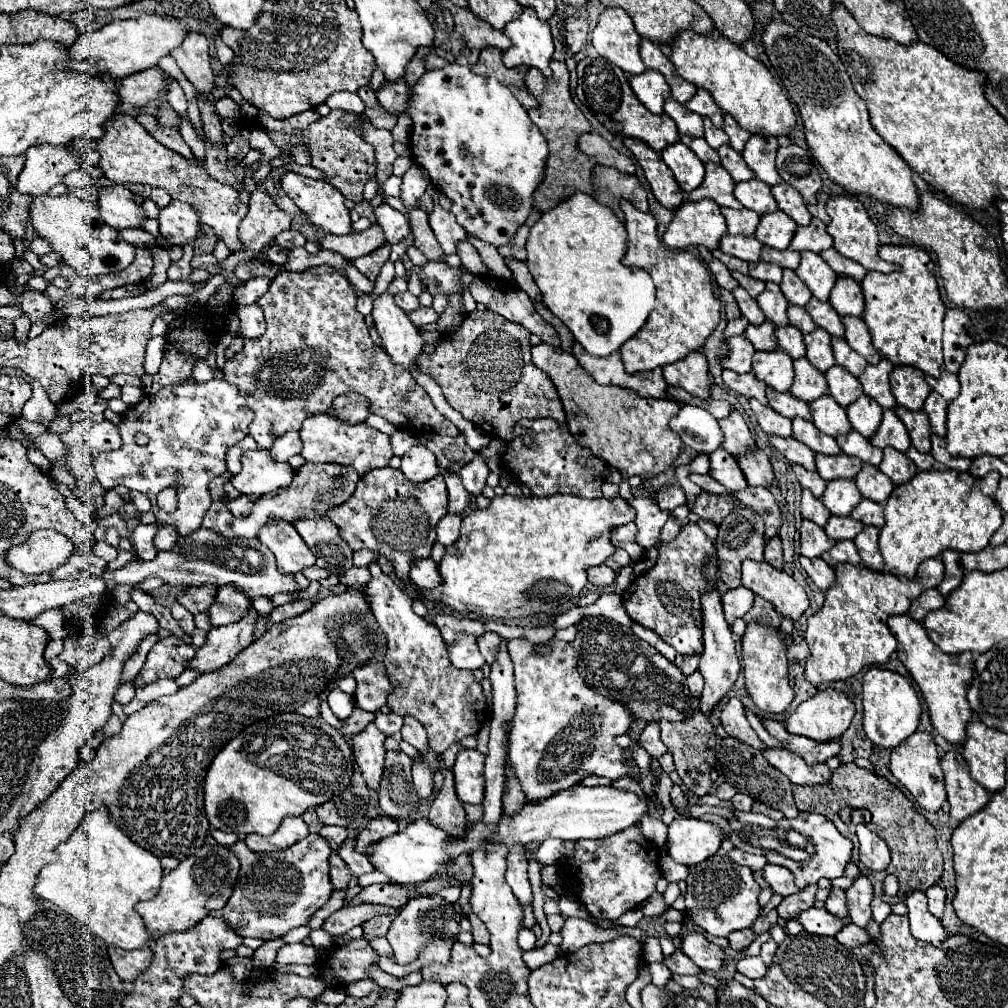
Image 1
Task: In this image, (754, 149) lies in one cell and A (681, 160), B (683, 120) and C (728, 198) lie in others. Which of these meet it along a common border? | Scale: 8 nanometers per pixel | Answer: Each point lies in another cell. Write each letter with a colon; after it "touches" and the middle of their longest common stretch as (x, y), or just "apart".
A: apart
B: apart
C: apart

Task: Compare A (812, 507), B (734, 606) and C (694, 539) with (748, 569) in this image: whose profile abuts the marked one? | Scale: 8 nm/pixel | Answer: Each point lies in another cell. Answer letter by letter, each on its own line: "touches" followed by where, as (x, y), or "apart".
A: apart
B: touches (748, 588)
C: apart

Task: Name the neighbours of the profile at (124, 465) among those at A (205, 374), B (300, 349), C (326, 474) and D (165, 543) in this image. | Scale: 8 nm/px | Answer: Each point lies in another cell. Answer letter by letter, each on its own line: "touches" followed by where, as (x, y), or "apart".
A: touches (201, 382)
B: touches (244, 400)
C: touches (205, 513)
D: touches (172, 528)

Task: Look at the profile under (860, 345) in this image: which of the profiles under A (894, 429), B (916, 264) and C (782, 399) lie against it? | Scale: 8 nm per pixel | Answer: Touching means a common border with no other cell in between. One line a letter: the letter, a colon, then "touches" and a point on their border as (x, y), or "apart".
A: apart
B: touches (870, 337)
C: apart

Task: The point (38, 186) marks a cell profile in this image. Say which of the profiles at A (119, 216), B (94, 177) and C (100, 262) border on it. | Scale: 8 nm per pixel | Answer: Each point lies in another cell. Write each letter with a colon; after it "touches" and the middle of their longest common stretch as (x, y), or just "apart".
A: apart
B: touches (69, 172)
C: touches (39, 195)

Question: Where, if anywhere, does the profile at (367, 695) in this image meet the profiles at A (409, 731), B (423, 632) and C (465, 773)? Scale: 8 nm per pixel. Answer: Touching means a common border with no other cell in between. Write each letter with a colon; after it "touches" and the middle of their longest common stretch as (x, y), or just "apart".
A: apart
B: touches (390, 680)
C: apart

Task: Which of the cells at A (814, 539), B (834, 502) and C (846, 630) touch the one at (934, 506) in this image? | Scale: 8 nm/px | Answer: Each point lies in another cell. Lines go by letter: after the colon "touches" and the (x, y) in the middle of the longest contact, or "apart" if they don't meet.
A: apart
B: apart
C: touches (916, 569)

